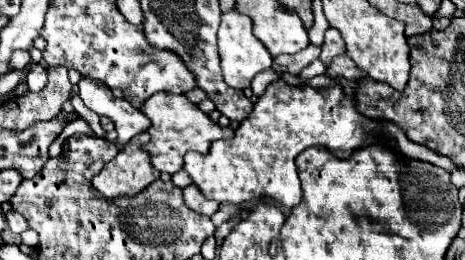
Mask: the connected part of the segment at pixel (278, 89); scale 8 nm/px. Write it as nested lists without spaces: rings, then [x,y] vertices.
[[[277,80],[267,86],[265,94],[257,100],[251,116],[247,120],[243,120],[241,126],[237,128],[237,134],[233,140],[215,142],[205,156],[197,154],[197,152],[189,152],[185,156],[185,170],[193,178],[195,186],[199,186],[199,190],[207,198],[217,200],[219,204],[221,202],[241,204],[241,202],[249,202],[253,198],[267,196],[285,208],[295,208],[302,200],[301,183],[295,165],[297,154],[301,154],[309,146],[323,144],[335,156],[343,158],[343,156],[351,156],[351,152],[355,152],[363,146],[377,144],[377,142],[383,142],[381,124],[359,114],[355,110],[355,98],[347,96],[339,84],[329,86],[329,88],[313,88],[309,84],[307,86],[291,86],[283,80]]]

